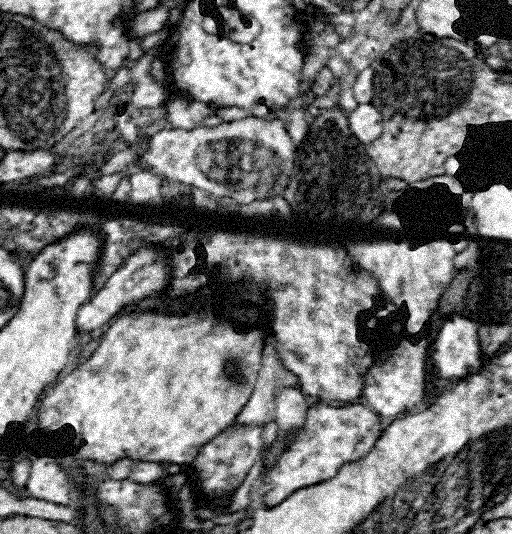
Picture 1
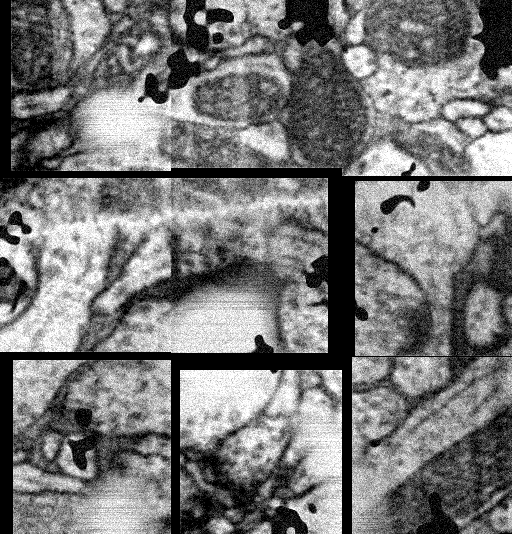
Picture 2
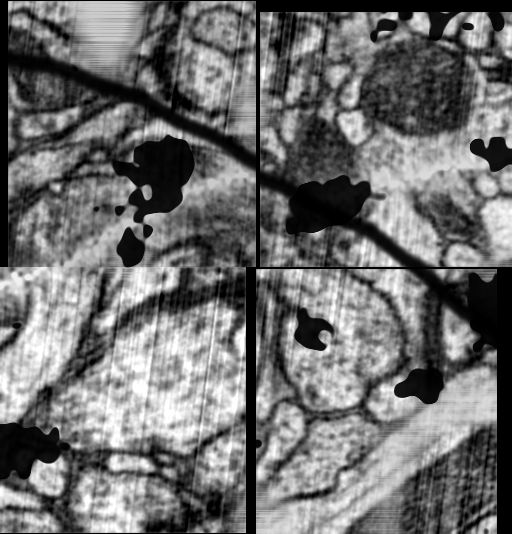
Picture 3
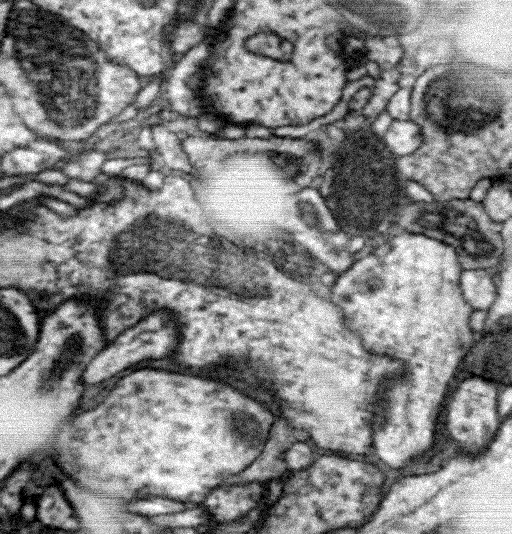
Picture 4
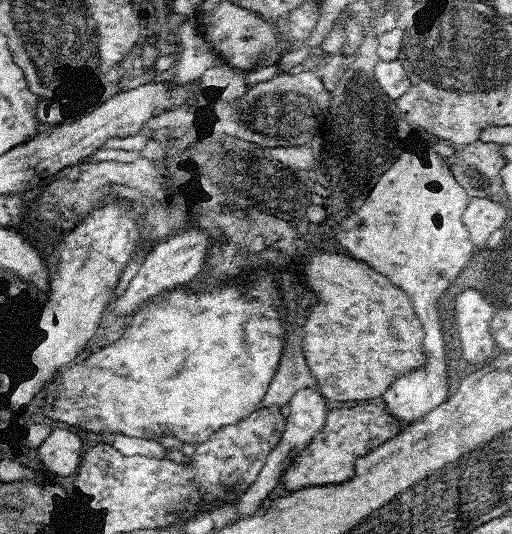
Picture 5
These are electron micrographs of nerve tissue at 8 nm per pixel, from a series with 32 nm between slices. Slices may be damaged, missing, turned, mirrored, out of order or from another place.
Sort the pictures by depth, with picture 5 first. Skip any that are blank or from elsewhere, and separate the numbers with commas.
5, 3, 2, 1, 4

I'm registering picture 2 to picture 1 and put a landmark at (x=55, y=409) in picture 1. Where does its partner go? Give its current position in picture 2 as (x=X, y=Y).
(x=82, y=392)

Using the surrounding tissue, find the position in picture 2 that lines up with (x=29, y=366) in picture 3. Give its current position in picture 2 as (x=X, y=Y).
(x=42, y=341)

